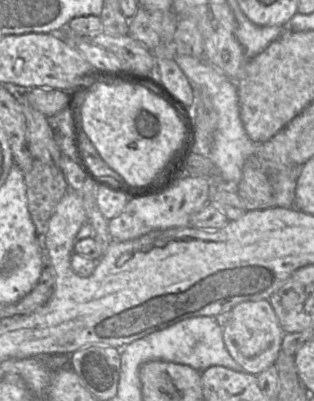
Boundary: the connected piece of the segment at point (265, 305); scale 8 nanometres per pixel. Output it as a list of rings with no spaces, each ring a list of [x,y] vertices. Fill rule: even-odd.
[[[269,300],[241,302],[231,311],[231,319],[223,329],[226,349],[245,373],[257,376],[275,364],[285,333]]]

